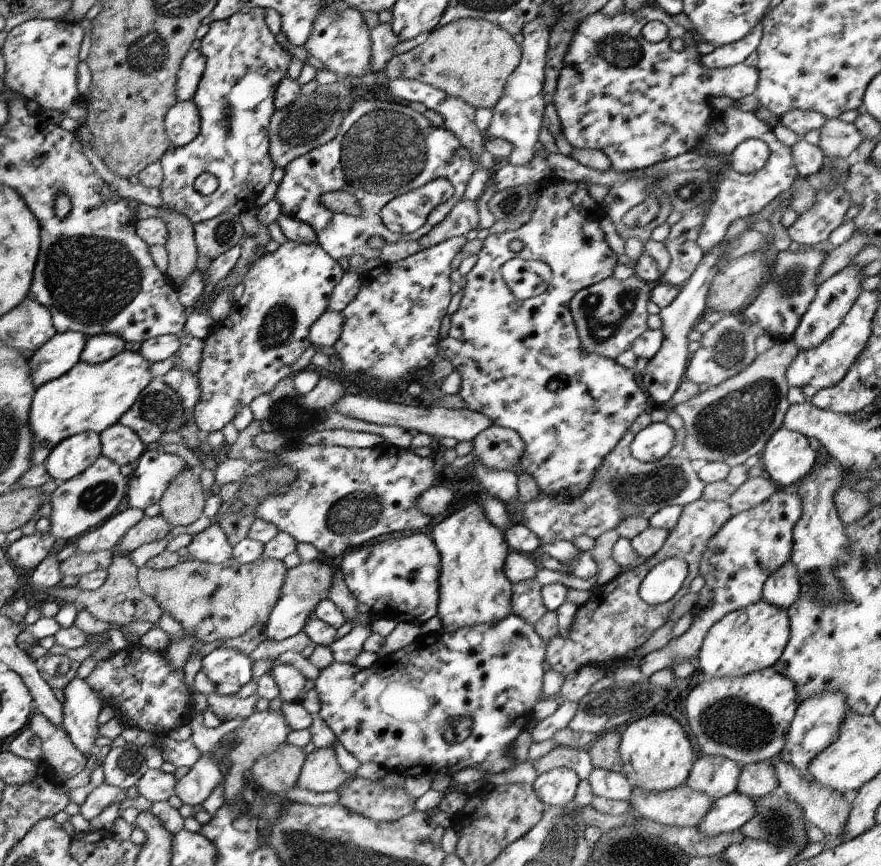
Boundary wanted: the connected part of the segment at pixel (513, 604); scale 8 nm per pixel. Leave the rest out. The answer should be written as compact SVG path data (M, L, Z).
M533 579L510 585L510 614L533 626L545 613L539 584Z

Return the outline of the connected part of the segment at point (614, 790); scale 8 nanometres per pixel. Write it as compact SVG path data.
M593 768L587 780L595 797L626 801L631 794L631 786L621 772Z

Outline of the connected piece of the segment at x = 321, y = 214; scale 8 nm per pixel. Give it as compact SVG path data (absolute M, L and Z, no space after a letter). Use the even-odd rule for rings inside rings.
M377 100L352 101L346 113L343 114L336 134L331 140L294 158L285 168L282 168L283 177L276 184L277 188L272 199L279 205L281 215L294 218L309 225L315 233L317 244L333 260L349 258L353 254L359 254L359 256L369 260L369 258L377 258L379 251L367 246L368 238L379 236L386 244L391 244L398 240L417 240L432 226L441 222L449 210L451 210L451 207L458 200L462 199L466 182L478 168L477 159L473 158L468 153L468 150L461 146L461 143L452 132L449 132L443 126L431 126L425 117L416 111L412 111L407 105ZM438 178L448 180L454 191L452 197L445 204L437 205L429 212L426 216L425 224L412 233L403 234L392 233L383 226L379 213L384 204L387 204L392 198L400 194L419 188L425 183ZM333 190L345 190L345 192L353 194L357 198L357 202L359 202L358 206L361 208L361 216L352 217L347 214L334 213L331 210L327 210L319 202L319 197L325 194L325 192L333 192Z

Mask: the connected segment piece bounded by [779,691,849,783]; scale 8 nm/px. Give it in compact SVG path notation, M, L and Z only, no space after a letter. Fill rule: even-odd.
M823 691L802 700L797 705L787 729L785 744L780 750L779 758L794 766L808 783L812 783L814 778L809 774L809 761L837 738L840 724L847 709L849 708L845 704L843 694L838 691Z

